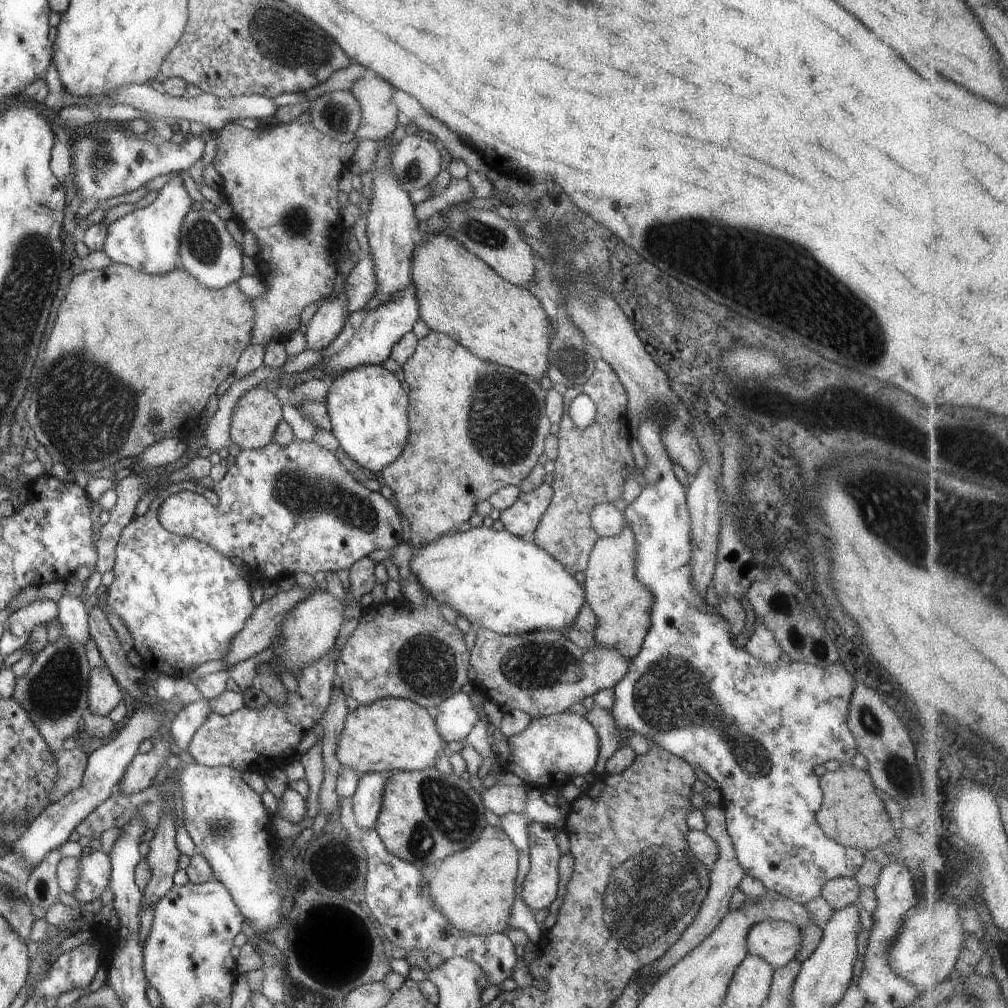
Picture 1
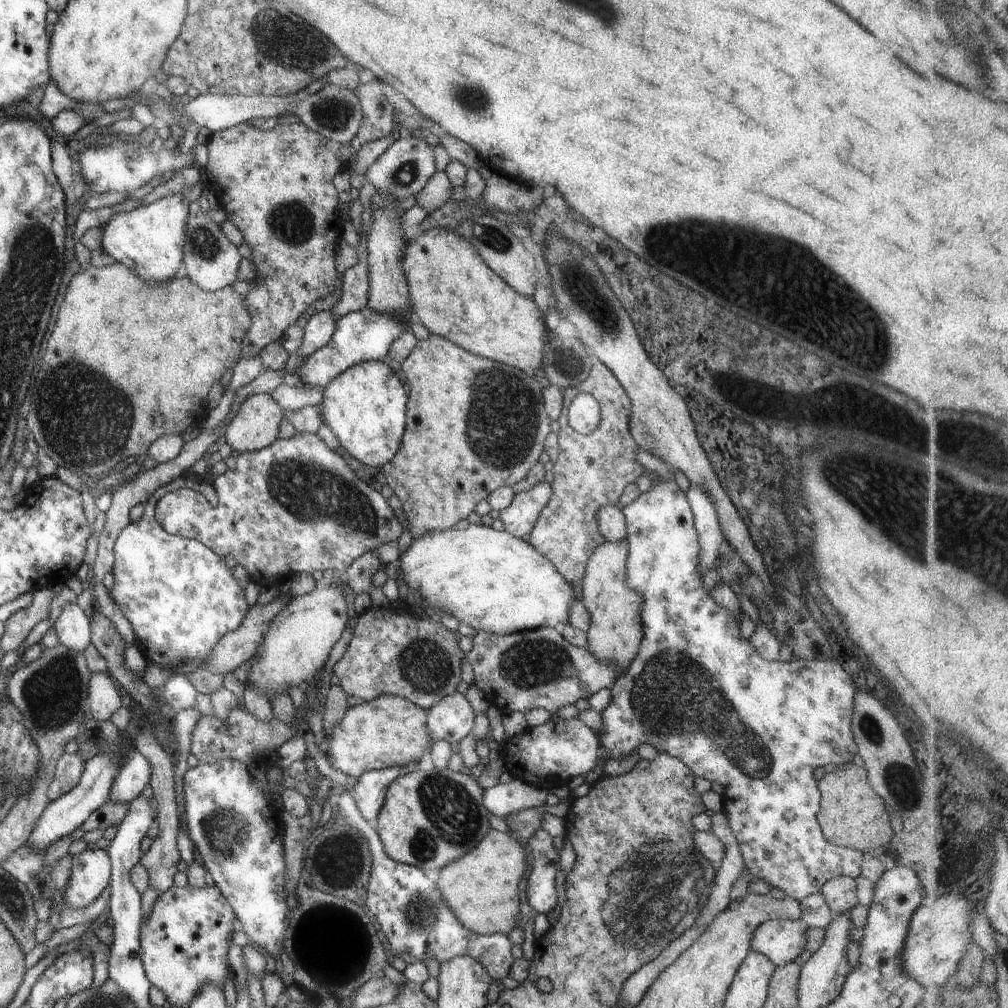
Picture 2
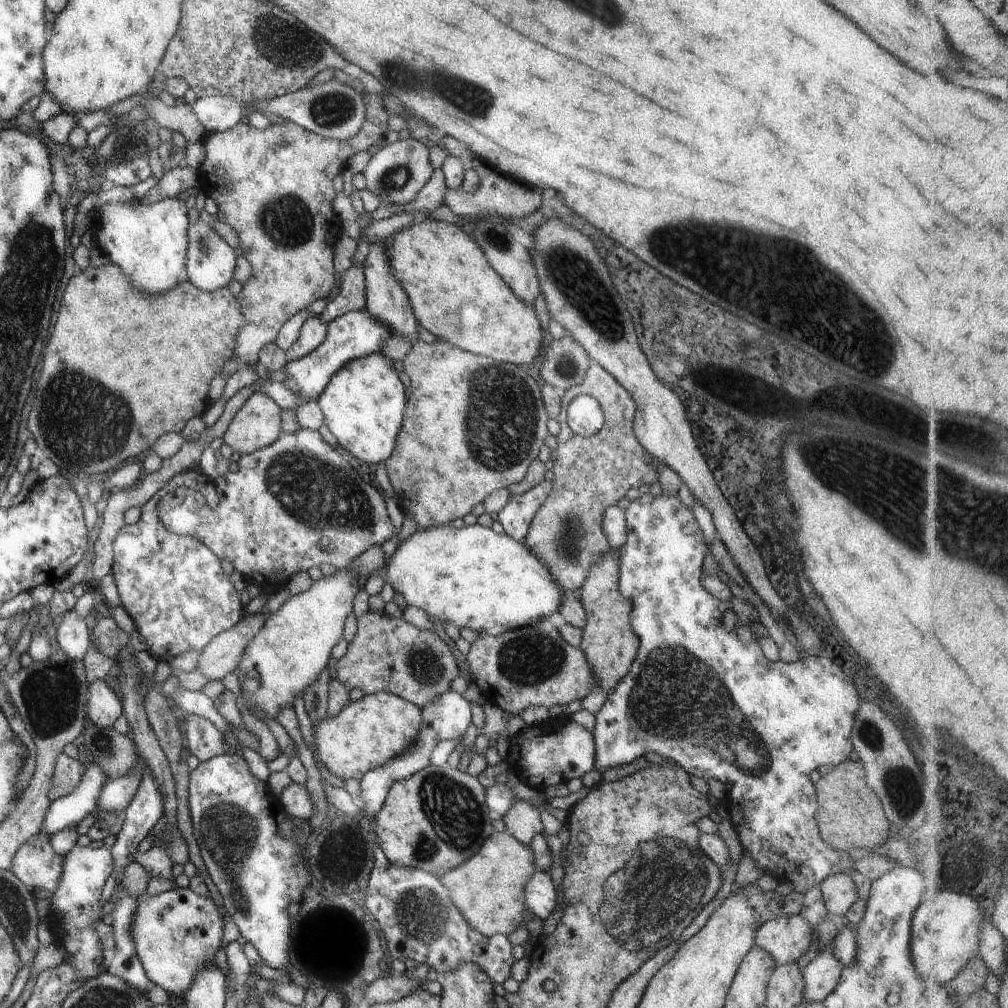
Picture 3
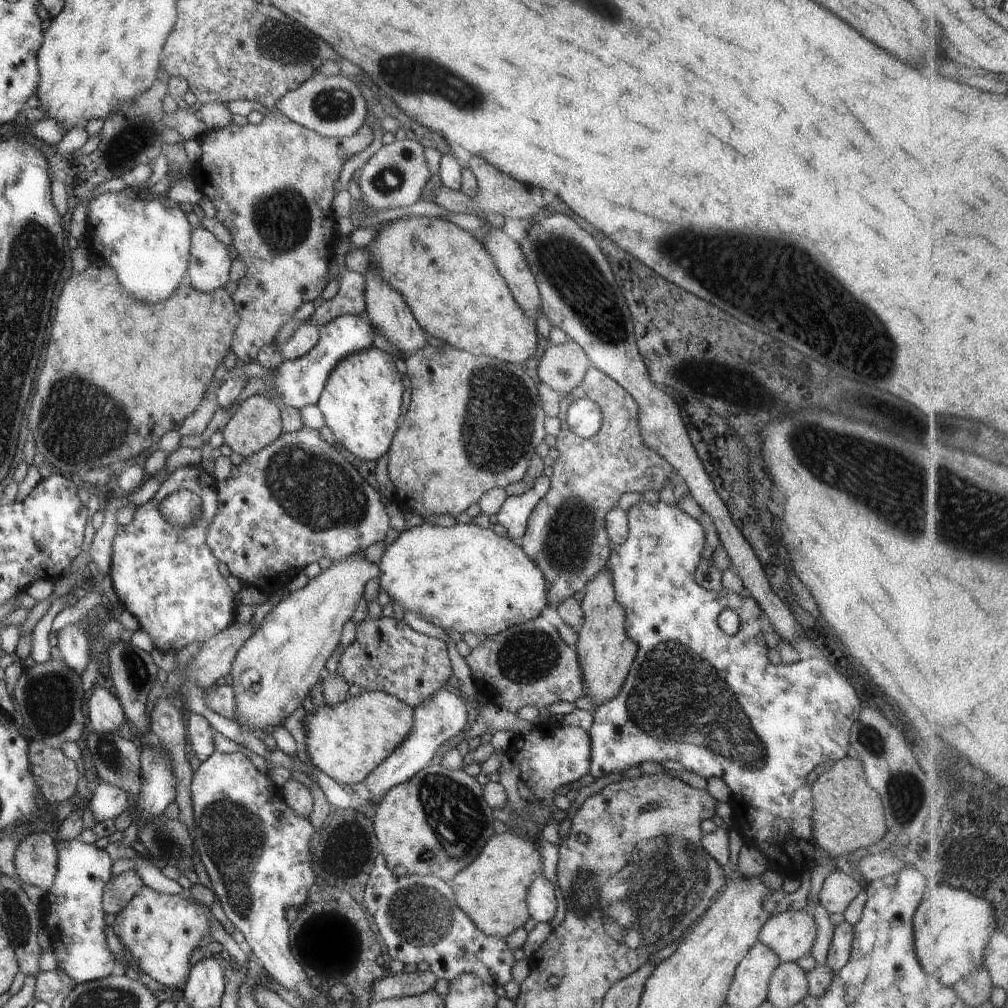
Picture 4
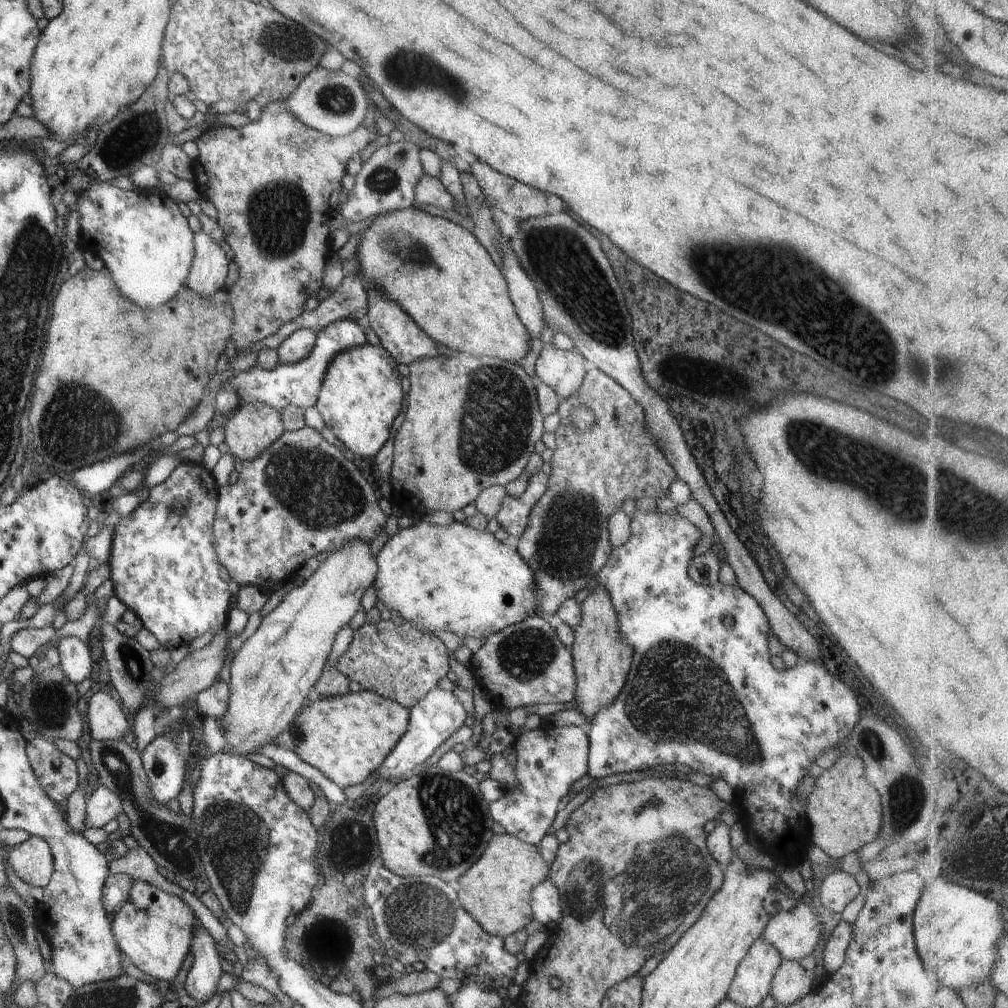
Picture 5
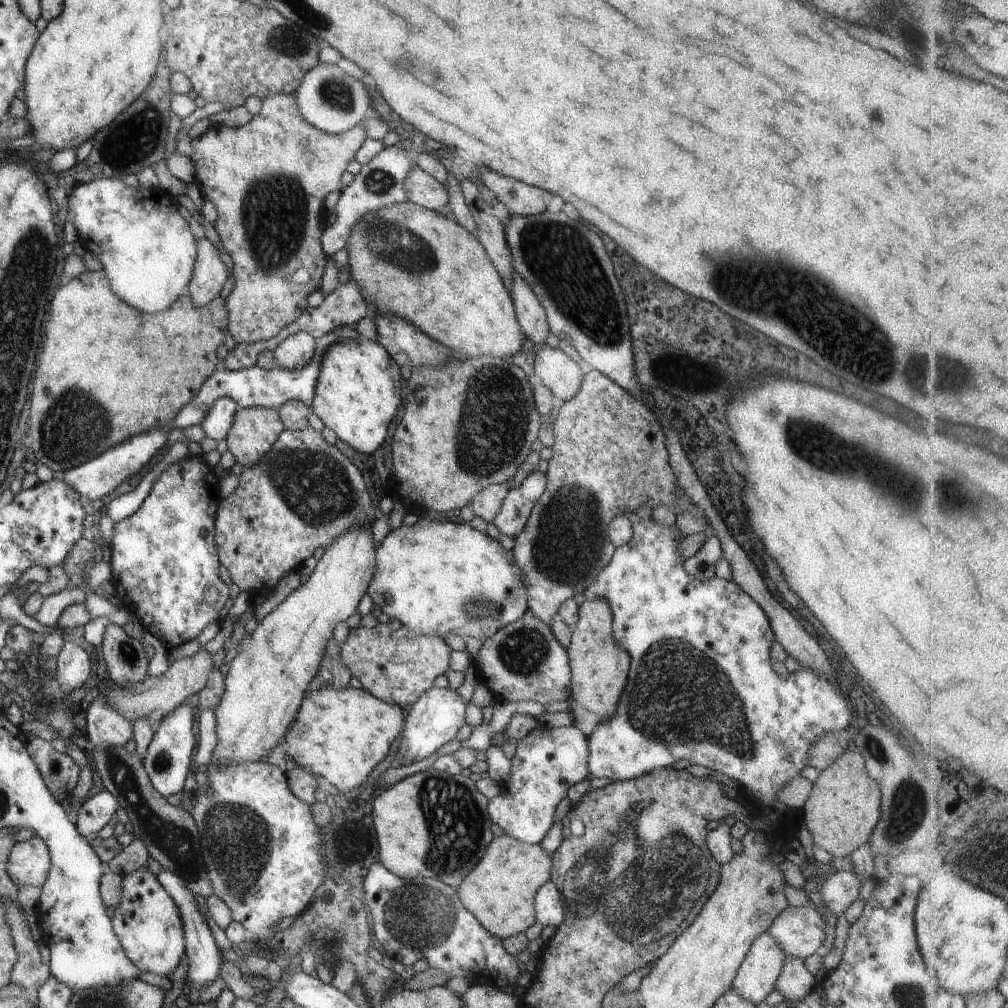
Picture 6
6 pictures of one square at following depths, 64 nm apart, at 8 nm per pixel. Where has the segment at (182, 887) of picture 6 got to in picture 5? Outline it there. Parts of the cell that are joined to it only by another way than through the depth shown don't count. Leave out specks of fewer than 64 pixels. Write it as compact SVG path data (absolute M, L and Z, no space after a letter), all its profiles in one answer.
M196 924L192 932L191 953L194 956L192 968L184 988L199 1005L206 1004L216 994L219 980L223 975L221 953L216 949L207 926Z

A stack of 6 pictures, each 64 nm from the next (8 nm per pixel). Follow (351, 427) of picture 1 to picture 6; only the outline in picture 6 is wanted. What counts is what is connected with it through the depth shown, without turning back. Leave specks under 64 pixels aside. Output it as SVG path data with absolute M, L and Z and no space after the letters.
M362 336L360 338L350 338L350 340L338 340L338 342L334 342L334 344L332 344L332 346L324 352L324 356L322 356L322 366L320 366L320 376L318 376L318 382L316 382L316 392L314 392L312 407L314 408L314 412L318 414L318 417L322 420L322 422L324 422L325 426L336 433L338 439L351 446L357 452L362 454L374 454L376 450L383 446L386 438L388 437L390 424L392 424L392 420L394 420L398 408L402 404L404 391L400 386L401 379L401 368L390 357L390 354L388 354L388 352L384 349L384 346L381 346L377 341L372 342Z

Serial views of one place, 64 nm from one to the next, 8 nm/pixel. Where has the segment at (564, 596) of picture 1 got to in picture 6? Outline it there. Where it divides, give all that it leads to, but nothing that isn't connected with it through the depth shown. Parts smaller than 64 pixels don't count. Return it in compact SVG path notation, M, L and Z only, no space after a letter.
M421 518L413 526L391 530L375 550L376 572L368 586L374 605L380 613L399 620L416 634L446 636L456 634L463 639L473 637L484 642L498 630L516 622L527 612L527 589L522 570L516 564L510 546L503 545L467 523Z

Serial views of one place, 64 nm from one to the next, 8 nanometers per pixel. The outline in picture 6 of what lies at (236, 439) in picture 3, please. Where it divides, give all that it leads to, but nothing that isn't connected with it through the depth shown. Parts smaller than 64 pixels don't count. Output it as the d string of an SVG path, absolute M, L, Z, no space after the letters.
M239 409L234 414L234 422L226 438L229 452L242 466L258 464L284 430L278 409Z

